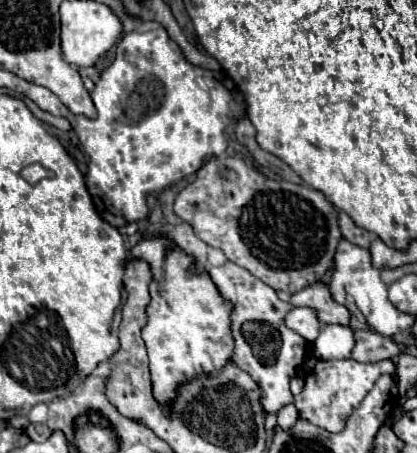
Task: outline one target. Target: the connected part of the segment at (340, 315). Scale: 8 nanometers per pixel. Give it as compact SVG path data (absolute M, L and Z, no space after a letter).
M317 283L317 285L309 285L305 289L301 289L299 293L291 295L291 305L293 307L309 307L315 311L317 319L323 323L323 325L349 325L351 321L351 313L335 303L331 299L331 293L329 289L323 285L323 283Z

